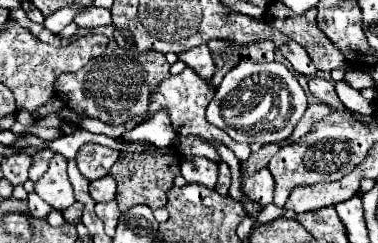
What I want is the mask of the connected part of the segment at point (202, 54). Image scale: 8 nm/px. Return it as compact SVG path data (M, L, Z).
M206 44L190 48L190 50L182 52L182 54L178 54L178 58L186 66L190 66L194 72L198 72L200 78L206 78L206 80L212 78L212 74L214 74L214 58L210 56L210 50L206 48Z

